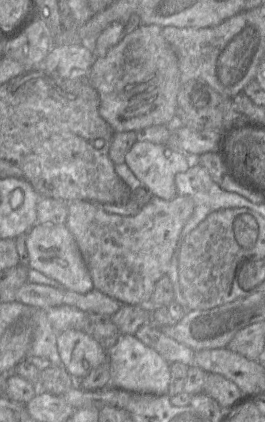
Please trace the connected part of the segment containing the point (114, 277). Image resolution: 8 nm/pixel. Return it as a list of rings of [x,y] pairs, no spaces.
[[[177,195],[172,200],[163,200],[153,196],[135,216],[110,214],[101,205],[86,200],[68,202],[68,217],[65,223],[80,249],[94,289],[118,300],[121,304],[150,306],[155,285],[167,275],[179,236],[194,212],[194,202],[192,198],[183,195]]]

